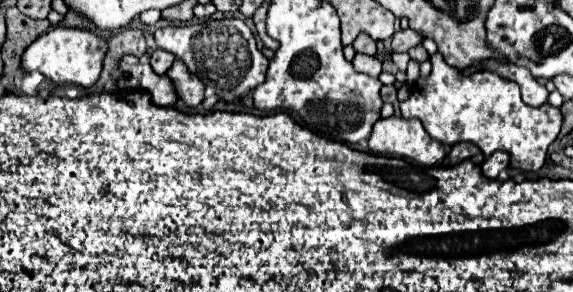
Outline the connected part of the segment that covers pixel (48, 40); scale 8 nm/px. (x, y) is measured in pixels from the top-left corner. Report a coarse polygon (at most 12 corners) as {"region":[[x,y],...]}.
{"region":[[54,26],[26,48],[22,68],[90,88],[106,42]]}

